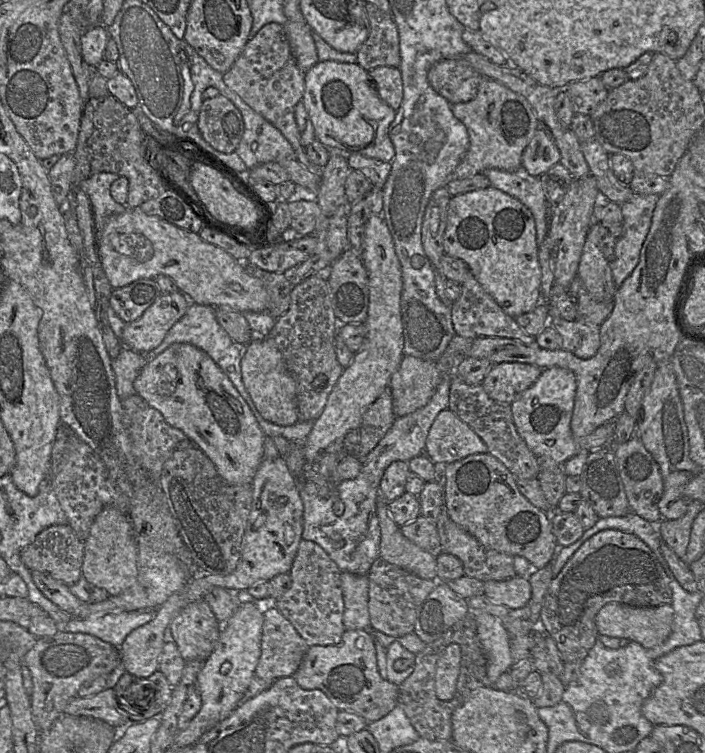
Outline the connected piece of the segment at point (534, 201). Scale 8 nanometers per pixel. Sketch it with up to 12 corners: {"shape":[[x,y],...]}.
{"shape":[[522,167],[482,173],[491,187],[531,211],[537,245],[547,236],[550,205],[539,178]]}

